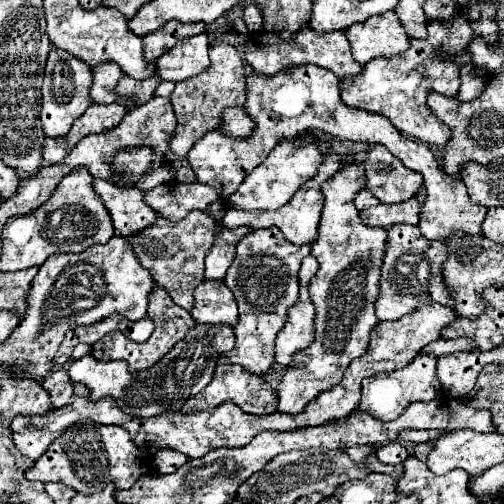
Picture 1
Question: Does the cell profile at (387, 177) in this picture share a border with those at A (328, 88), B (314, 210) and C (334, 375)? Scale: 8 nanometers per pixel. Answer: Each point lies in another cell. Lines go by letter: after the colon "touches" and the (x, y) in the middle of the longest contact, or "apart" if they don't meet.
A: touches (400, 160)
B: apart
C: touches (364, 174)

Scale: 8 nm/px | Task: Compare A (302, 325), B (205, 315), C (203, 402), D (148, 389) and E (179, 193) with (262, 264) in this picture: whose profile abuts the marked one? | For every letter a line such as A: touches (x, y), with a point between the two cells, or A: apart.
A: touches (289, 308)
B: touches (234, 300)
C: touches (244, 369)
D: touches (231, 348)
E: apart

